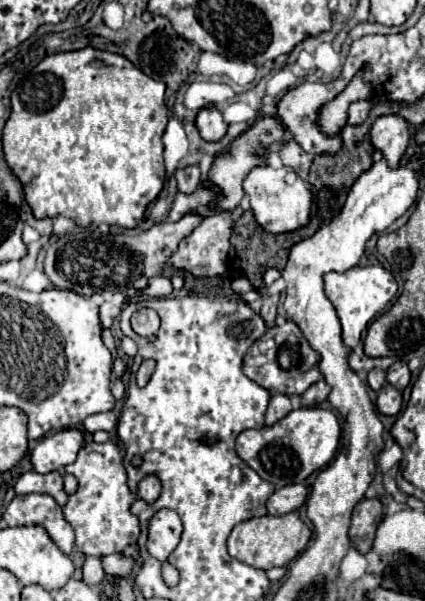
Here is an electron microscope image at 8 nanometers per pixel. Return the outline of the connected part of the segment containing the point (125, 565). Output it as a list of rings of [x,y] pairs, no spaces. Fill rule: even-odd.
[[[110,554],[110,556],[104,556],[102,558],[102,564],[104,564],[104,570],[106,574],[112,574],[112,576],[128,576],[134,568],[134,558],[128,558],[124,554]]]

